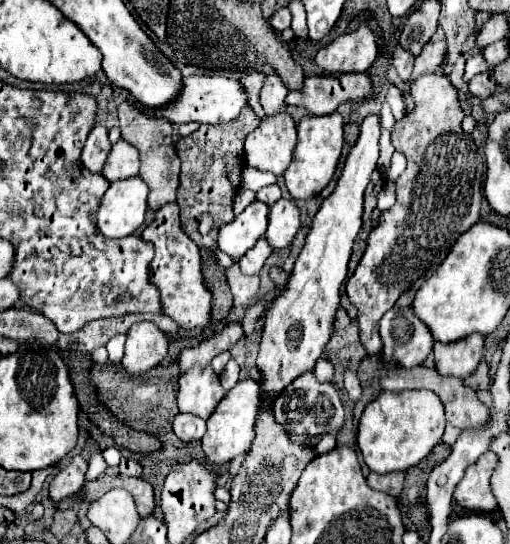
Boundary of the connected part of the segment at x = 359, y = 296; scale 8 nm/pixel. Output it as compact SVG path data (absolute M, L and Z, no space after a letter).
M397 46L391 54L391 62L397 70L399 77L409 79L407 84L411 86L411 96L415 102L415 108L399 120L393 130L391 130L391 144L395 150L403 152L407 158L407 168L405 172L395 180L395 192L397 200L393 208L381 212L377 226L371 230L367 238L367 248L365 254L355 270L355 274L347 280L345 292L351 300L351 304L357 308L357 324L359 324L359 336L361 344L369 354L377 354L381 350L381 338L379 338L379 320L381 316L395 306L397 298L411 288L411 282L417 278L425 276L429 270L435 270L457 238L467 232L473 224L479 222L479 208L481 208L481 182L483 182L483 156L477 152L477 146L473 144L471 134L465 134L461 128L463 120L463 110L457 100L457 90L451 86L447 76L437 76L437 74L425 74L417 80L411 80L414 67L415 56L405 50L403 46Z

